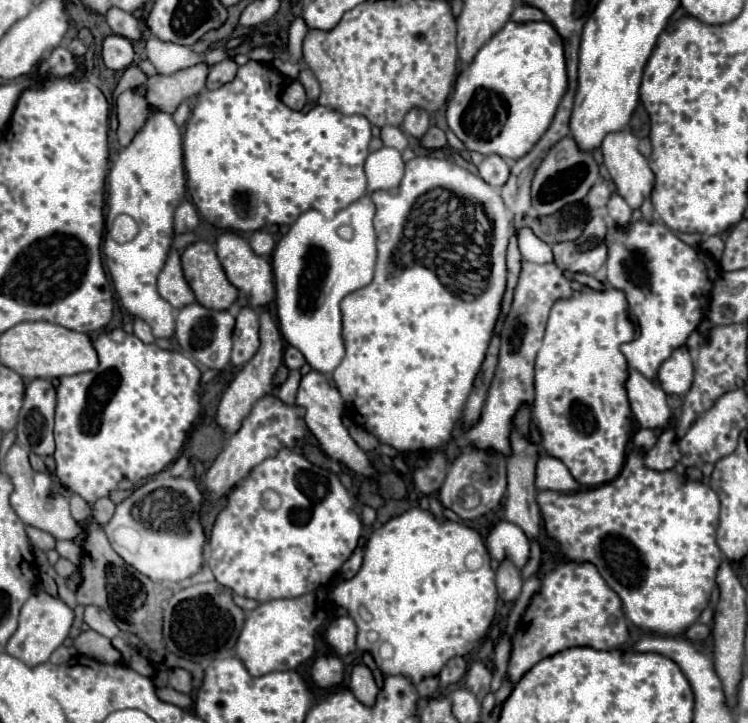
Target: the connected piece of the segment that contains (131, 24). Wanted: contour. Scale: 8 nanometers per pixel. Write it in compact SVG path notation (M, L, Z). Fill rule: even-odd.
M111 7L105 13L105 19L107 19L109 27L113 29L113 33L117 33L121 37L127 37L127 39L139 39L141 37L137 19L131 13L127 13L123 9L117 9L117 7Z

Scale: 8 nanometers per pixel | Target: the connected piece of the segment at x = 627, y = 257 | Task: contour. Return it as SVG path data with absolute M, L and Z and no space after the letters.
M631 221L625 227L611 225L605 235L609 287L621 291L629 303L629 313L637 319L639 335L621 345L631 369L655 381L659 365L699 327L707 313L709 293L721 277L721 265L705 251L683 243L661 221Z

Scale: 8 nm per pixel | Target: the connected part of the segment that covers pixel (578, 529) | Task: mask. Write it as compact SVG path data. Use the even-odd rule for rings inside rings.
M631 449L621 473L613 481L571 495L561 491L537 491L537 505L545 533L561 545L563 555L573 563L595 565L605 583L619 595L625 617L637 627L659 635L681 635L707 607L715 587L715 571L723 559L717 547L719 497L709 485L691 481L675 469L649 469L641 453Z

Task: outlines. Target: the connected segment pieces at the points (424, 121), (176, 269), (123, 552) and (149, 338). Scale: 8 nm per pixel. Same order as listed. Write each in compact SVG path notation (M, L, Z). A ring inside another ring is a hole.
M411 109L403 119L403 129L417 139L423 137L427 127L429 127L429 115L423 109Z
M175 249L169 251L165 267L159 273L157 289L159 289L159 295L165 301L169 301L175 309L181 309L181 307L185 307L185 305L195 301L195 295L191 293L191 289L189 289L189 285L187 285L187 281L183 277L179 253Z
M155 477L119 503L103 529L113 551L139 573L153 581L181 583L199 575L205 567L203 547L207 537L199 521L201 505L203 493L193 479Z
M135 319L135 321L133 321L133 333L135 333L143 343L155 343L155 337L151 335L151 327L149 327L145 321L141 321L141 319Z

